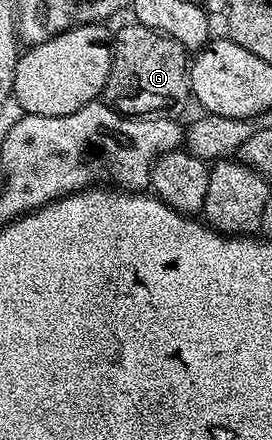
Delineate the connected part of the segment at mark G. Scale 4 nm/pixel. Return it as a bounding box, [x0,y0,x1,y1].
[103,22,191,116]

